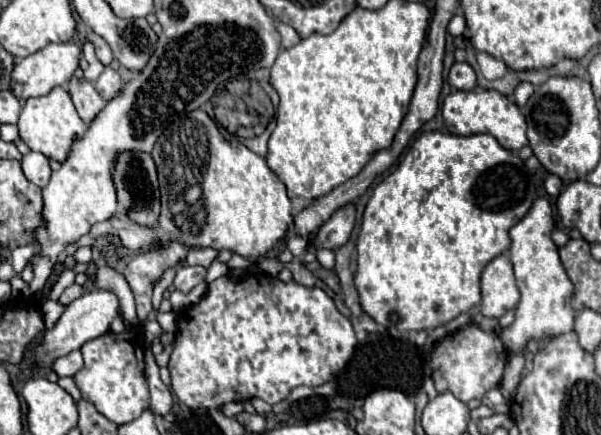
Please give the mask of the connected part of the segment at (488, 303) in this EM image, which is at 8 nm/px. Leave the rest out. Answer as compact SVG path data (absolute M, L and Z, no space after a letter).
M507 253L495 257L481 275L481 313L487 317L501 317L507 309L519 303L519 289L515 285L513 265Z

